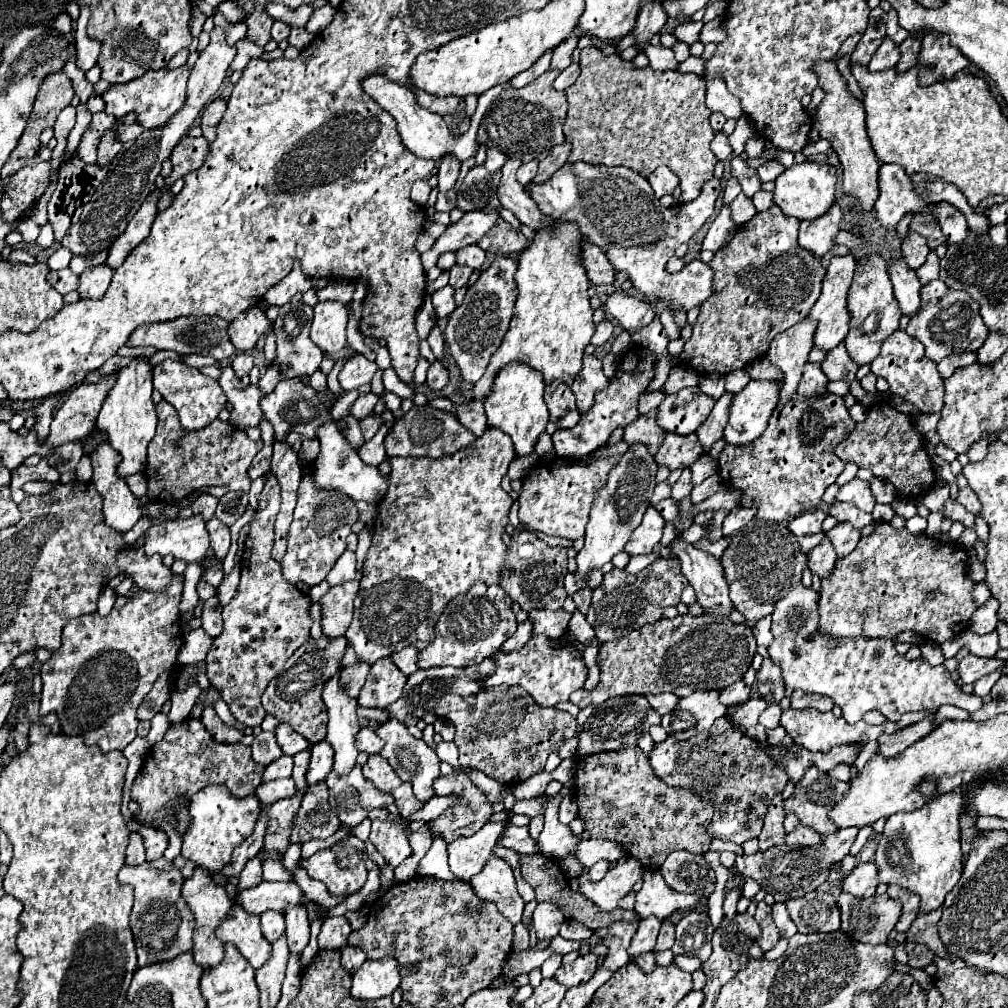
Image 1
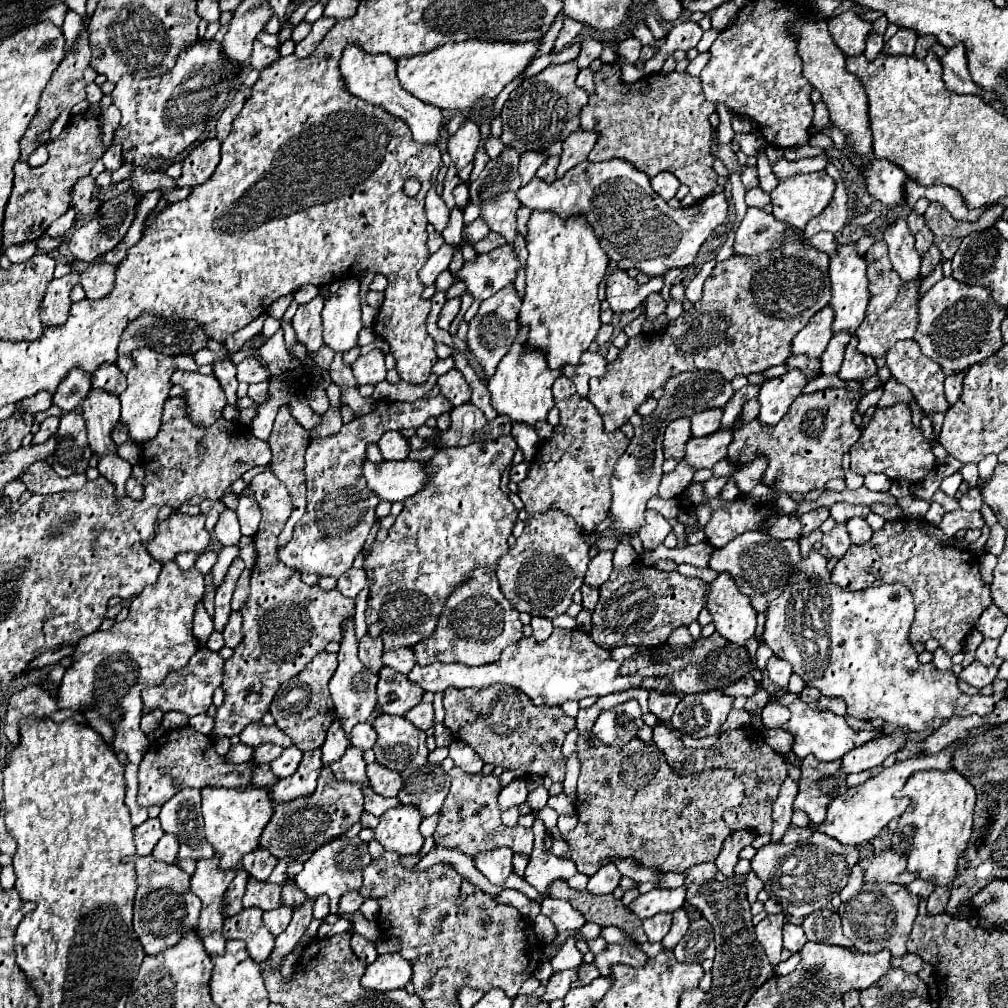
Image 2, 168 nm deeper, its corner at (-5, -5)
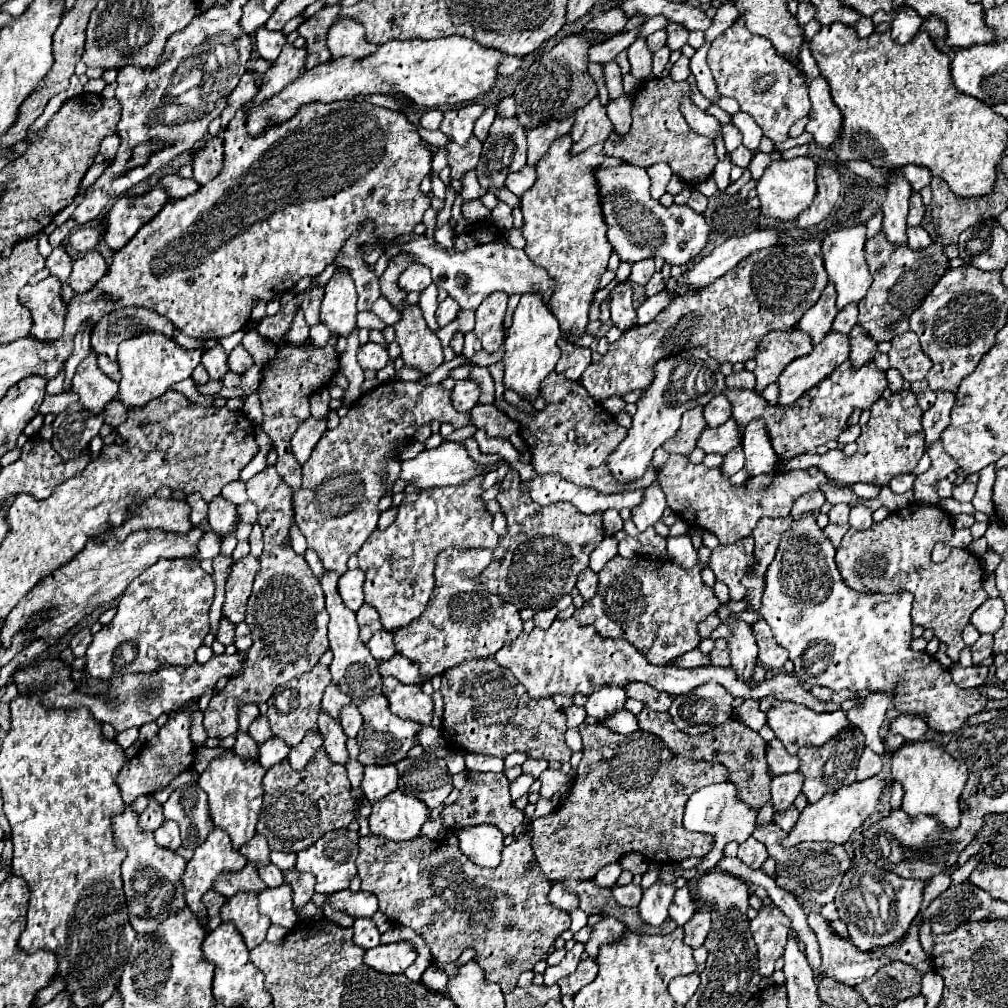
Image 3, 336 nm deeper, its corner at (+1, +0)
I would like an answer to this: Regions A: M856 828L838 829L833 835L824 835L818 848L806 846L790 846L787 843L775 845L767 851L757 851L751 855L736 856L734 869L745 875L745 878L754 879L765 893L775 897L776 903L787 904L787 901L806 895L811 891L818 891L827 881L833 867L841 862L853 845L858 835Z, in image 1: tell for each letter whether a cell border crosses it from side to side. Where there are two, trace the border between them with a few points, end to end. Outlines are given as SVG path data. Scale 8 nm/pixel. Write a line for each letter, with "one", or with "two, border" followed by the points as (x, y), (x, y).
A: one

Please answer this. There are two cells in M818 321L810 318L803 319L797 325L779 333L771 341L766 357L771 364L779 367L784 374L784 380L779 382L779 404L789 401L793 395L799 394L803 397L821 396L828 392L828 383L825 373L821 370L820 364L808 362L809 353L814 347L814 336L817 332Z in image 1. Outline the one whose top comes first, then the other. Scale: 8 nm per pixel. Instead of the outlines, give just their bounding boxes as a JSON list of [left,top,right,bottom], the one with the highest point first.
[[766,318,818,404],[797,362,829,398]]

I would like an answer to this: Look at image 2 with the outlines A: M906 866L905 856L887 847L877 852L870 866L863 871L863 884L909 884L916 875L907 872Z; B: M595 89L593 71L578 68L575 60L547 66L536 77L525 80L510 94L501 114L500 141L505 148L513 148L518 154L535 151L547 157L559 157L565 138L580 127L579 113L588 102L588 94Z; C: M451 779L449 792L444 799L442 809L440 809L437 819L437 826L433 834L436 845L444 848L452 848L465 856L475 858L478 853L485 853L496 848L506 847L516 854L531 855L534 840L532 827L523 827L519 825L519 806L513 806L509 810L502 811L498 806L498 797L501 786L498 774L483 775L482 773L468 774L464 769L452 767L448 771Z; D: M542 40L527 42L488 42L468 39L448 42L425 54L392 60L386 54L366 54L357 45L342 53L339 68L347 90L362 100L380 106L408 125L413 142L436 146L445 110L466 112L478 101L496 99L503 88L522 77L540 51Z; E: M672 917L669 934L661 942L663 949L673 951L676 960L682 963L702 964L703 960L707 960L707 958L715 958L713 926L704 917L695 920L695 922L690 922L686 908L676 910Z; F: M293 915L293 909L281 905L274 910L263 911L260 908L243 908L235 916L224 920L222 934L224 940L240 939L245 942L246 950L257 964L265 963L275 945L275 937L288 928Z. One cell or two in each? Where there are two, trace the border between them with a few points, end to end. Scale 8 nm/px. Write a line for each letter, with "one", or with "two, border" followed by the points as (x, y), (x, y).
A: one
B: two, border (581, 68), (575, 76), (574, 83), (589, 92)
C: two, border (502, 811), (500, 821), (504, 825), (507, 827), (518, 825)
D: two, border (397, 61), (396, 75), (399, 83), (422, 101), (443, 110)
E: two, border (691, 922), (673, 947), (673, 950)
F: two, border (263, 911), (263, 924), (275, 936)

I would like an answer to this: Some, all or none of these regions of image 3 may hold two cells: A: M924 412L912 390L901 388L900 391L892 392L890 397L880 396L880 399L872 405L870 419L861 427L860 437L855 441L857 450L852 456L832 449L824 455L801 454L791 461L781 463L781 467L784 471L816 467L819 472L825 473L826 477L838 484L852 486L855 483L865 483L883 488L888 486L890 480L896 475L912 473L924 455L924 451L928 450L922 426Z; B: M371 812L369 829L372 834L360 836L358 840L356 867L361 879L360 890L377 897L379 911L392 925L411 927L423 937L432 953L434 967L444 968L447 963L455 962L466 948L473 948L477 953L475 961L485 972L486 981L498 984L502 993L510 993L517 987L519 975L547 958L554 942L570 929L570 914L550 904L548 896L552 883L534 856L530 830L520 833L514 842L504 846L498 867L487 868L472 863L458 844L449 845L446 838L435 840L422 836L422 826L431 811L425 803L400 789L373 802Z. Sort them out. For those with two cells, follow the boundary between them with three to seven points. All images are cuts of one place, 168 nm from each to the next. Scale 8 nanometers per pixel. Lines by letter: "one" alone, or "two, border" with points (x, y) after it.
A: one
B: two, border (372, 834), (378, 834), (392, 841), (404, 841), (420, 834)

